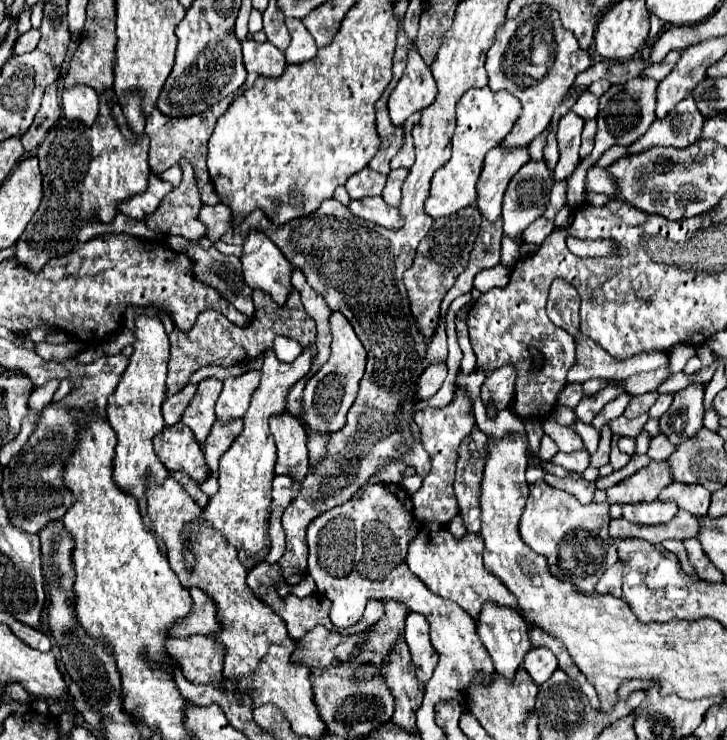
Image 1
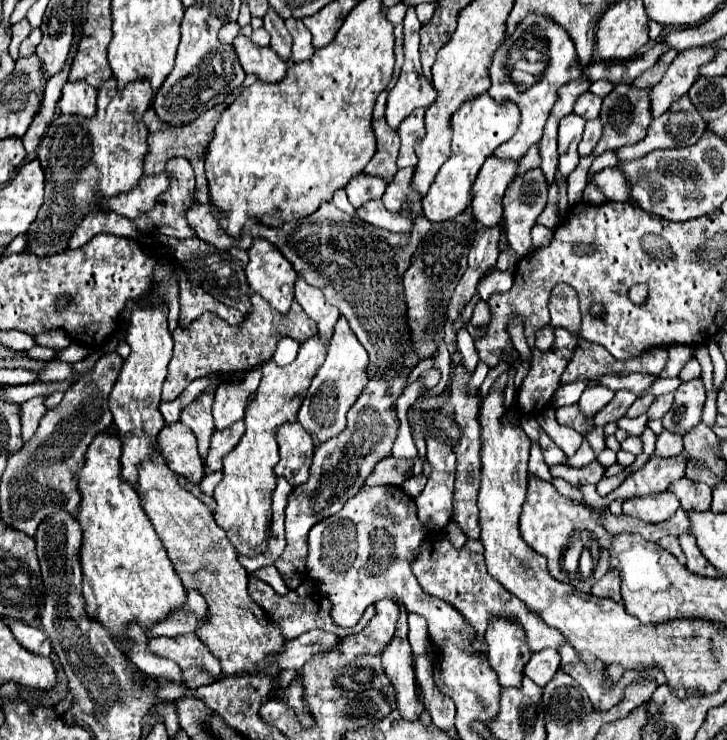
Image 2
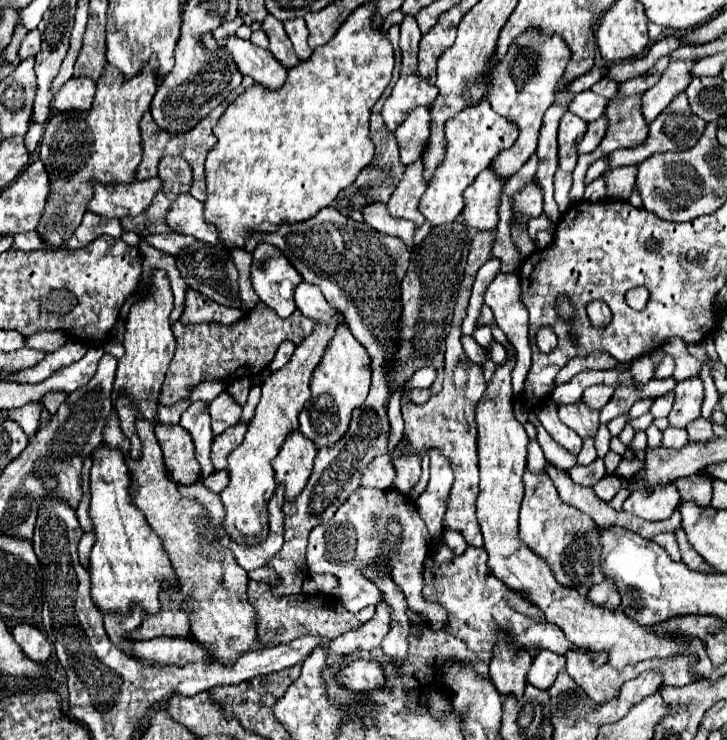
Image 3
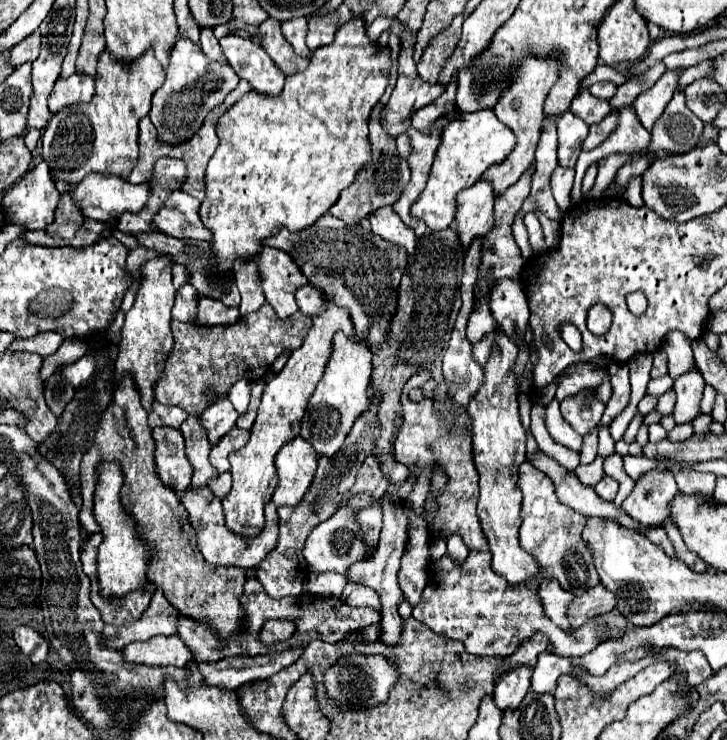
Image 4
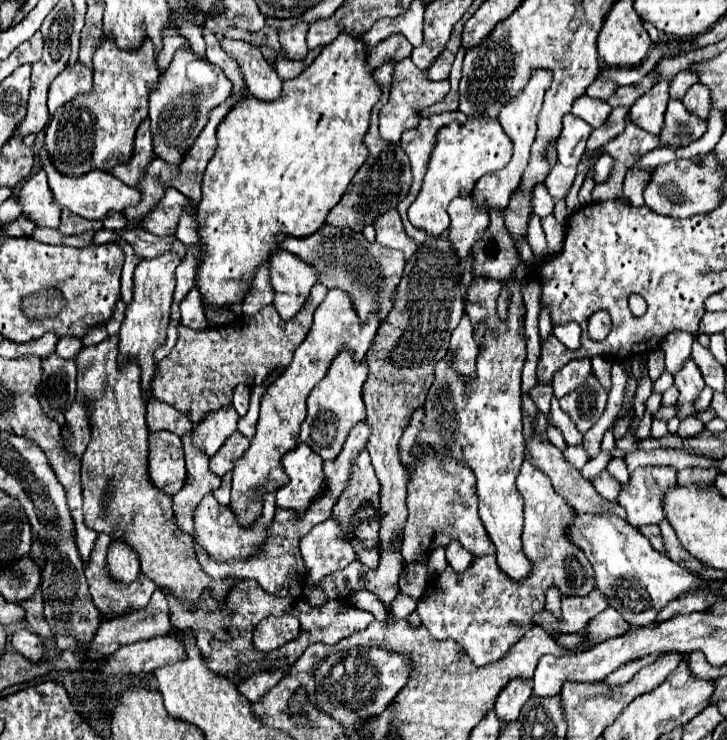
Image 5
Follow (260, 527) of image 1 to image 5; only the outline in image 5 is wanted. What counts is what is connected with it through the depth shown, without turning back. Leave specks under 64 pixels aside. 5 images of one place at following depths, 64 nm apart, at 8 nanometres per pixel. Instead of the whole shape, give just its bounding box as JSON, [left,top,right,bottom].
[230,288,380,526]

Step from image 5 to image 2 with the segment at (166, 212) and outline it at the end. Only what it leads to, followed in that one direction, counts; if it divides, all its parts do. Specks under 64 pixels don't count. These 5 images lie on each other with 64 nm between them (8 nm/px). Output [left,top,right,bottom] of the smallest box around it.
[186,202,432,590]

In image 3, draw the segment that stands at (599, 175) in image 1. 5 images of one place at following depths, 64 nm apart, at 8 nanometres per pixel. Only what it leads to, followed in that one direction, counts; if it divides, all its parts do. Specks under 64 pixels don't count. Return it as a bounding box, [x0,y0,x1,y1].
[606,166,636,200]

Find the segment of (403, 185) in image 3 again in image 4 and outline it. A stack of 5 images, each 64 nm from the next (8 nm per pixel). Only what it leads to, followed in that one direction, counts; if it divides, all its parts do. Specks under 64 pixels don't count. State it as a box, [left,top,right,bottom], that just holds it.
[392,112,460,238]

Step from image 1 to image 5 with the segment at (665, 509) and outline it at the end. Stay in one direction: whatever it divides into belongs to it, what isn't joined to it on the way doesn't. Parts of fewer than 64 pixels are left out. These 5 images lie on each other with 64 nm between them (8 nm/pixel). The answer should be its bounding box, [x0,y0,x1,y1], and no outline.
[616,466,678,528]

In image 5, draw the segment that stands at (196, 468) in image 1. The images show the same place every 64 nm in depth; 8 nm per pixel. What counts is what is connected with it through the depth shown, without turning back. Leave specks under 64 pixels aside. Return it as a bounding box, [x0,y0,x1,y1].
[148,432,186,494]

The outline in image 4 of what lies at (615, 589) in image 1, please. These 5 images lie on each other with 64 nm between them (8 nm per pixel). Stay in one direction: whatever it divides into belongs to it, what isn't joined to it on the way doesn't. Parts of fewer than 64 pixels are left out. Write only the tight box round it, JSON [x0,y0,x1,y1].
[568,584,616,628]

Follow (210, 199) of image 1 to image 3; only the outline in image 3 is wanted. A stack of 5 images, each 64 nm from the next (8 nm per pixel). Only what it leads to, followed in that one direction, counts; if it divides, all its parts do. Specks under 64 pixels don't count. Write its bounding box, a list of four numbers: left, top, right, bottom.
[136,78,254,202]

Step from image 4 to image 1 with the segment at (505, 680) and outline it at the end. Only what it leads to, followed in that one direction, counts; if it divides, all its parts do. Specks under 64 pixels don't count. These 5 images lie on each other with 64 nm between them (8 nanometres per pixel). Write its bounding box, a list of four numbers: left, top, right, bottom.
[478,604,532,680]

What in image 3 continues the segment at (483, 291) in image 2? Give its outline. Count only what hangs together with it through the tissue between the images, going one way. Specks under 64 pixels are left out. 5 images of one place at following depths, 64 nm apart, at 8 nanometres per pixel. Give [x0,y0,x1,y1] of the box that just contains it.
[486,274,532,396]

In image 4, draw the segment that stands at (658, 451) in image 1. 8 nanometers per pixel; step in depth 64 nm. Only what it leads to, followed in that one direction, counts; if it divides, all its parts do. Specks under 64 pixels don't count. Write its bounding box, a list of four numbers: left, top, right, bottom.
[668,422,694,442]

